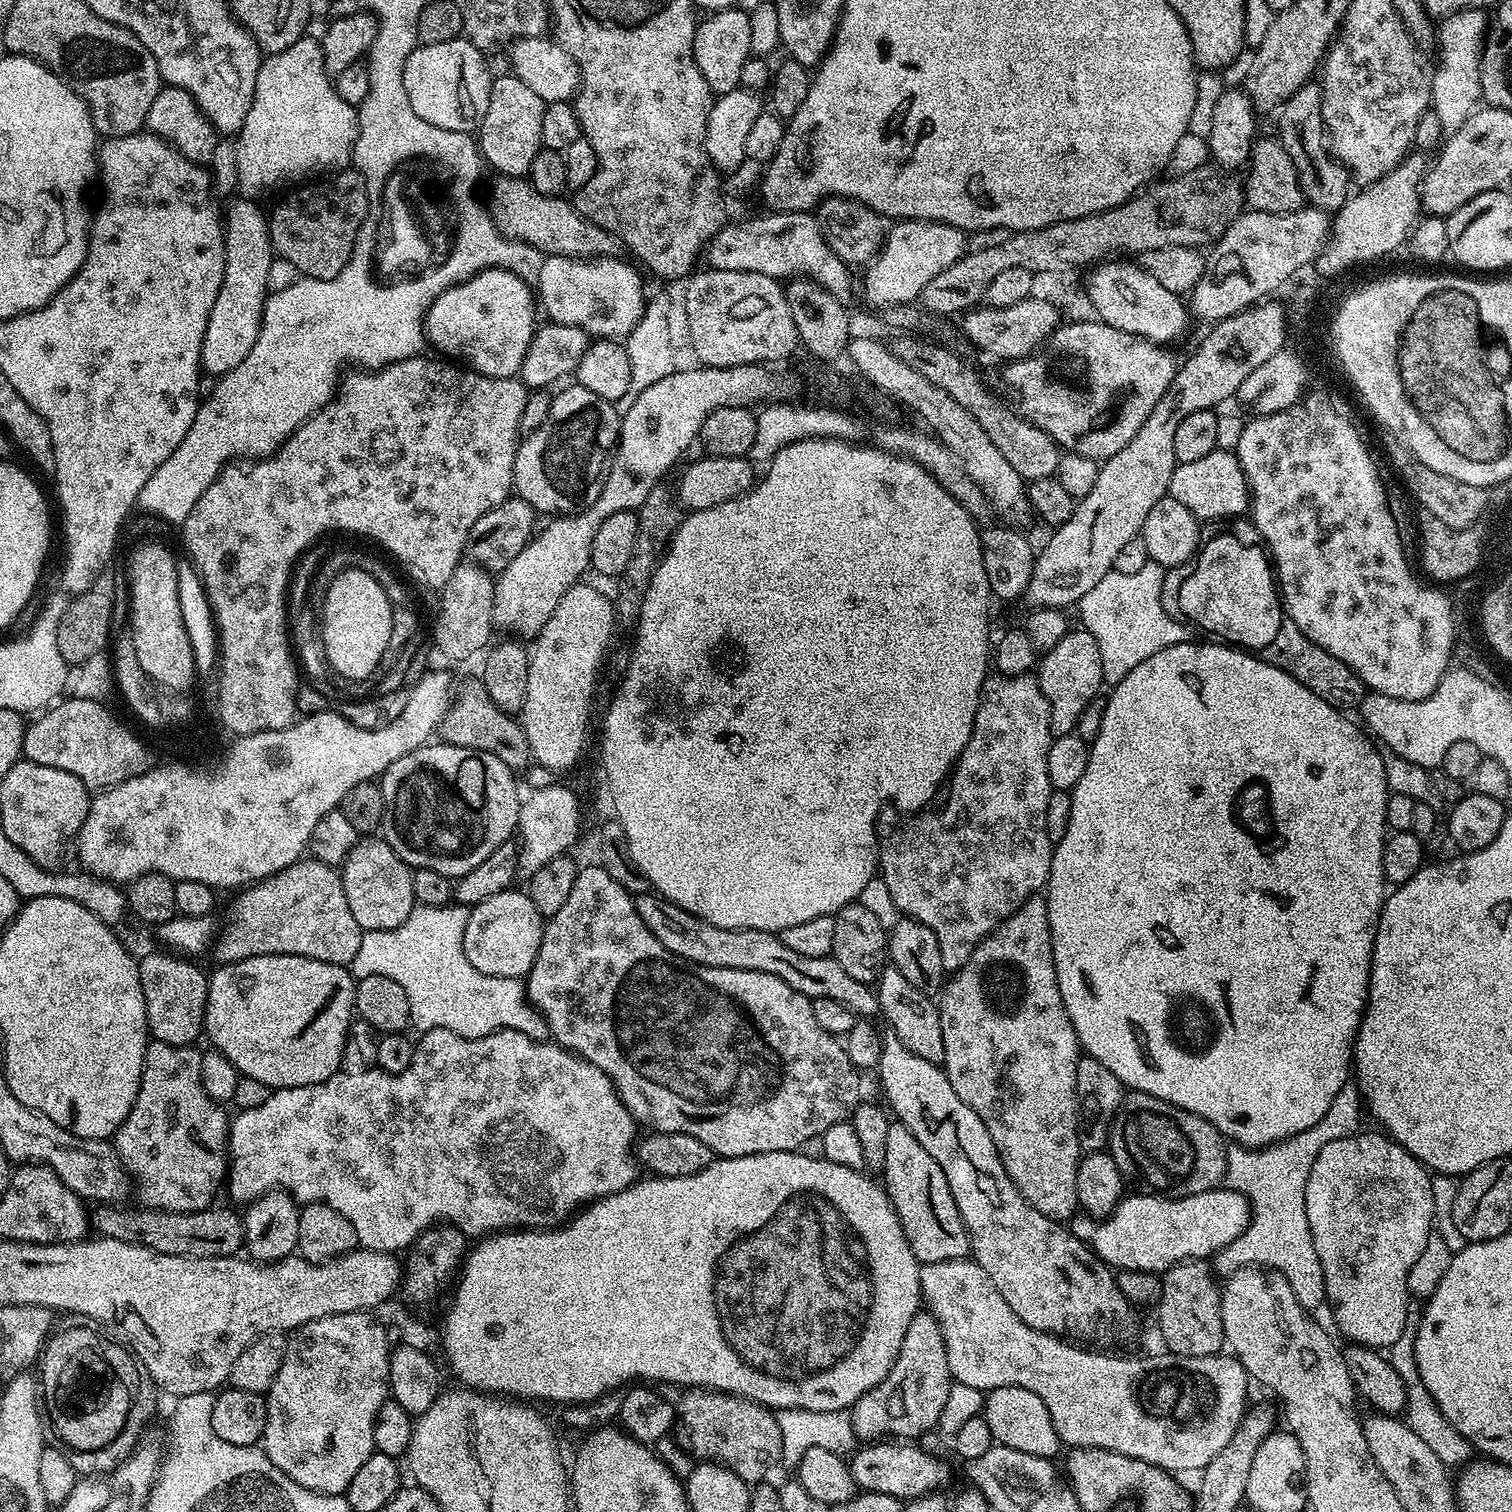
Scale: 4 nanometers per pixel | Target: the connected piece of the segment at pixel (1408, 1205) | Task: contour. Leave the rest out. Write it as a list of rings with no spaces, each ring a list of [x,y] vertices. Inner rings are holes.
[[[1361,1130],[1355,1136],[1334,1138],[1334,1142],[1322,1146],[1318,1158],[1314,1158],[1314,1166],[1310,1166],[1310,1178],[1306,1178],[1306,1222],[1310,1222],[1310,1238],[1314,1242],[1314,1251],[1318,1253],[1318,1262],[1322,1262],[1324,1294],[1327,1307],[1332,1307],[1332,1316],[1336,1319],[1335,1331],[1340,1331],[1348,1342],[1361,1348],[1388,1350],[1394,1342],[1398,1342],[1398,1338],[1406,1335],[1407,1328],[1404,1327],[1408,1324],[1408,1300],[1410,1301],[1407,1276],[1410,1274],[1411,1266],[1421,1257],[1422,1250],[1426,1249],[1428,1239],[1433,1236],[1436,1220],[1434,1195],[1431,1189],[1432,1176],[1429,1169],[1419,1160],[1415,1160],[1391,1136],[1380,1130],[1375,1131]]]

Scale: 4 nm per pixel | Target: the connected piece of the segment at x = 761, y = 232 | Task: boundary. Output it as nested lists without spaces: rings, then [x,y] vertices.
[[[773,212],[758,220],[748,220],[745,224],[725,223],[718,234],[708,243],[706,262],[714,270],[738,270],[757,272],[783,281],[785,278],[817,280],[830,294],[845,302],[851,301],[852,276],[849,265],[845,264],[834,250],[824,241],[822,230],[812,212]]]

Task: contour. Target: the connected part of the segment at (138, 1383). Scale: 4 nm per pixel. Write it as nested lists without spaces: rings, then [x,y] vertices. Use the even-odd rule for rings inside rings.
[[[67,1313],[58,1322],[64,1327],[45,1341],[38,1362],[46,1413],[41,1417],[44,1435],[49,1445],[66,1454],[76,1473],[96,1478],[115,1470],[136,1451],[148,1419],[156,1412],[158,1389],[135,1355],[123,1343],[102,1333],[102,1326],[95,1320]]]

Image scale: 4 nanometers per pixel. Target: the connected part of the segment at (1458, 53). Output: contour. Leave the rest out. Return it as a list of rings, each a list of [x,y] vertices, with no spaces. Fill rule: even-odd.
[[[1467,8],[1439,21],[1440,61],[1436,64],[1436,73],[1432,72],[1430,76],[1430,108],[1438,114],[1438,122],[1445,129],[1461,128],[1481,103],[1480,58],[1484,55],[1485,36],[1489,27],[1490,20],[1483,8]]]

